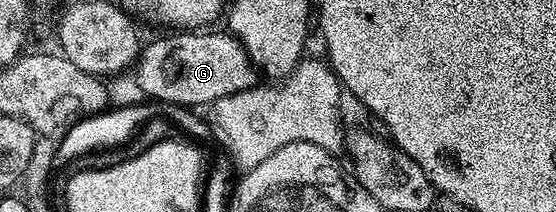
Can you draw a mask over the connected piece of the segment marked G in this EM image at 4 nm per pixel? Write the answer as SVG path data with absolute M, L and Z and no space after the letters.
M181 30L144 45L137 57L137 84L148 99L162 104L210 106L219 98L258 87L259 69L247 50L228 31Z

